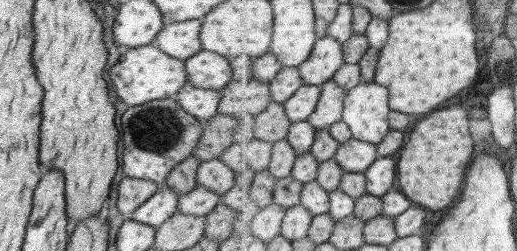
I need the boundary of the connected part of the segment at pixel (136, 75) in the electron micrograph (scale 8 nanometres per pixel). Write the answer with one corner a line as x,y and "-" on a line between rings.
155,44
122,49
121,56
106,72
106,76
127,108
154,100
173,98
188,82
184,61
165,54

